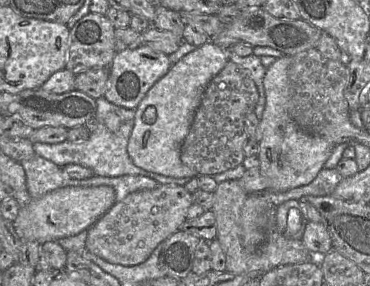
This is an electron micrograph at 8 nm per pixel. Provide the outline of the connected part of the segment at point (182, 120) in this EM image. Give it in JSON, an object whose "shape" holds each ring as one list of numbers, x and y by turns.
{"shape":[[209,41,171,66,168,73,147,92,135,109,134,126,127,151,134,164,168,177,198,177,181,161,181,146,190,131,206,87,229,62,225,48]]}

